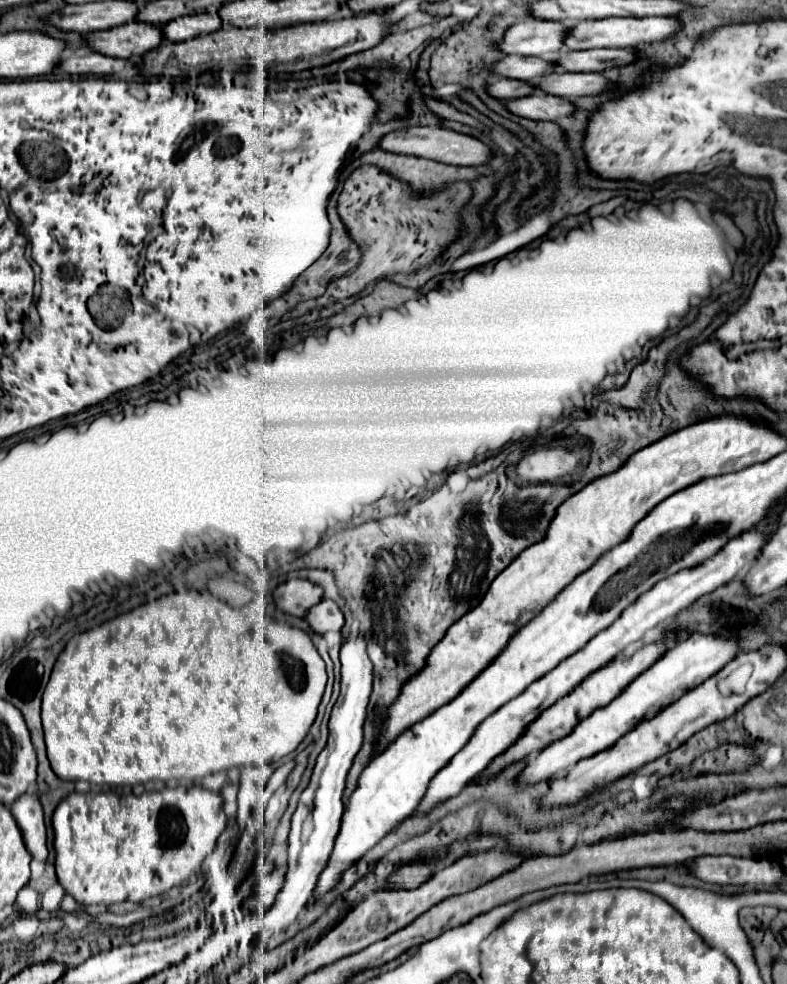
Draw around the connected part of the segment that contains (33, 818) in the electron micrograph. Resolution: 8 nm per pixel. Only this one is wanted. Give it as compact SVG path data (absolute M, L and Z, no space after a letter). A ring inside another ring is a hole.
M25 793L21 795L13 805L11 813L15 821L19 823L19 829L23 831L23 841L37 861L47 859L47 835L45 835L45 823L43 823L43 809L35 795Z

